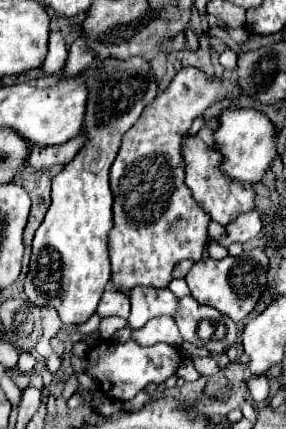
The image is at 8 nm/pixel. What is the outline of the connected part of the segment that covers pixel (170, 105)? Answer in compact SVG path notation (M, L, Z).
M182 68L164 94L150 102L140 120L124 134L120 152L110 168L114 192L114 226L108 234L112 286L130 290L134 286L168 288L172 268L182 260L200 260L208 240L208 212L192 198L184 184L182 138L190 124L208 106L222 98L238 96L238 84L212 80L198 68Z

